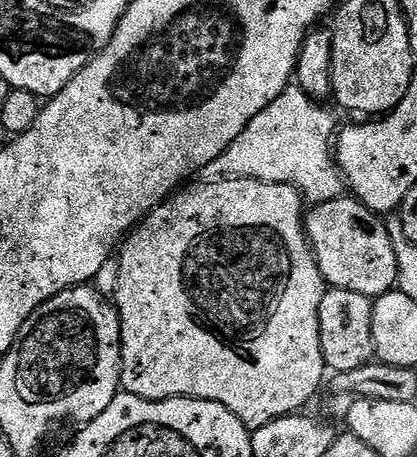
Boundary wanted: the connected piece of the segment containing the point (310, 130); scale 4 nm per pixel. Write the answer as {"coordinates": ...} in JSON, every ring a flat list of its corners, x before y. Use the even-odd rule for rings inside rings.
{"coordinates":[[288,85,250,122,235,143,221,157,199,172,204,182,218,178,249,178,267,183,289,183,314,205,340,198,345,191,342,172,333,158,333,138,337,129,332,113,296,85]]}

